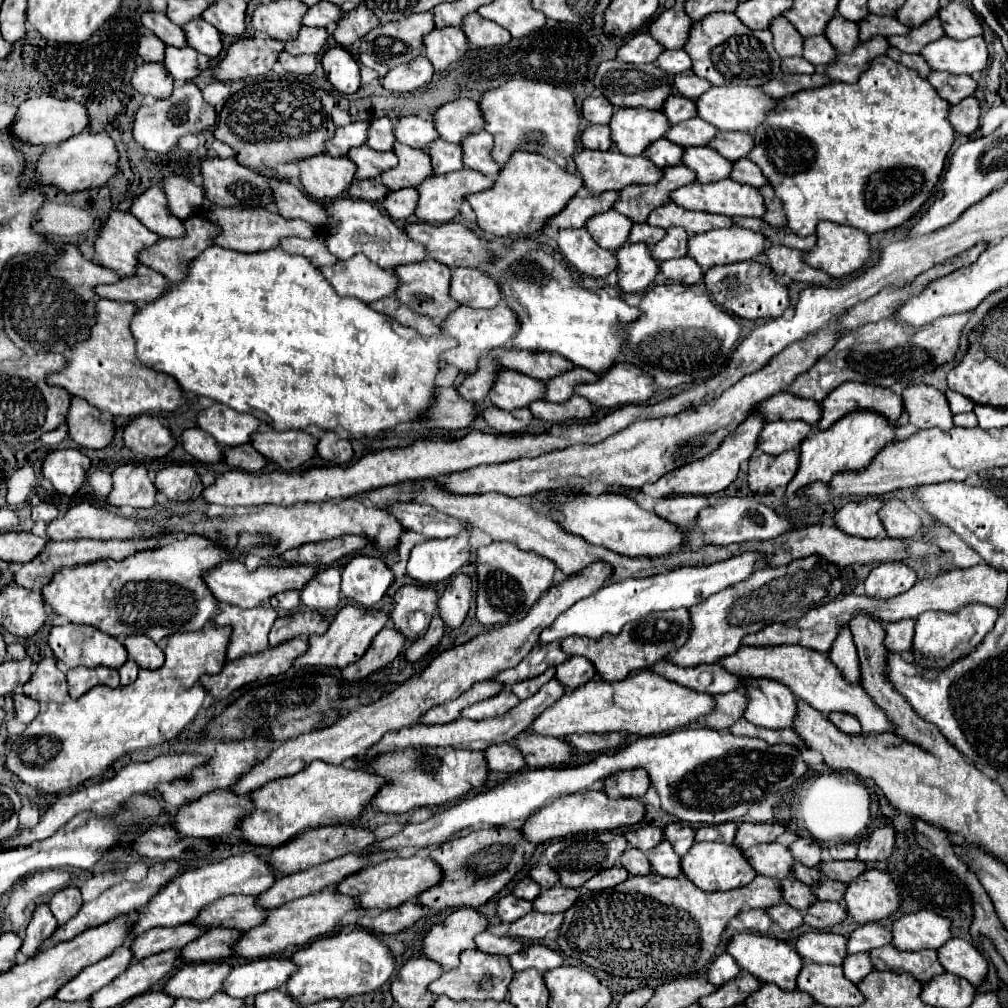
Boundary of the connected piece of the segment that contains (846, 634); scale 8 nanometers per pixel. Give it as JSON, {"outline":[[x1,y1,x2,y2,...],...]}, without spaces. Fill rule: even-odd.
{"outline":[[844,626,840,630,840,636,834,640,828,658,836,664,836,668,840,668,844,680,852,680,852,684,860,684,862,686,862,674,860,674,860,660,858,660,858,652,856,646,852,642,852,634,850,628]]}

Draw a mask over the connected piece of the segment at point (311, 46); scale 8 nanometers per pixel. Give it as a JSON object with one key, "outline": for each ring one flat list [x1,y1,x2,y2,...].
{"outline":[[302,28,298,38,286,42,286,52,300,56,300,54,322,54,330,38,328,28]]}

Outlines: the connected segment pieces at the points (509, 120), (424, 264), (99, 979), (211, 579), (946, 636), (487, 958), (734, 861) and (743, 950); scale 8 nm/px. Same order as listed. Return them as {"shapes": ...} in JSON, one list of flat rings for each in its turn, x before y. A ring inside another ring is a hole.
{"shapes":[[[510,80,500,88,486,92,480,100,484,112,484,128,494,136,492,156,498,164,506,164,512,152,538,152,552,160,562,160,574,156,580,138,580,114,574,102,574,94,532,80]],[[422,260,420,264,406,264,394,270,396,276,400,276,402,284,396,292,396,296,400,298,400,302,412,310,416,310,418,314,424,314,428,318,432,318,434,322,442,322,444,318,448,318,450,312,454,312,460,304,456,300,452,300,452,296,448,294,450,290,450,278,452,278,452,270,436,260]],[[120,946,110,956,84,968,76,978,72,978,68,984,64,984,56,992,56,998,64,1000,64,1002,88,1000,102,986,106,986,114,978,118,978,130,966,132,960,134,960,134,956,132,956,130,946]],[[226,562,226,564,210,570,204,576,204,580,206,580,208,588,212,590,212,594,216,596,216,600,230,602,240,608,256,608,280,592,302,590,304,584,308,584,308,580,312,580,312,576,316,576,316,572,318,572,316,566,288,566,288,568,262,566,254,572,248,572,242,562]],[[968,604,962,610,954,614,946,612,924,612,916,618,916,634,912,640,912,660,916,666,924,668,948,668,950,664,958,662,960,658,968,656,982,640,984,636,994,628,998,620,998,610,982,604]],[[468,950,468,952,462,952,460,956,460,966,454,968,454,970,448,970,444,972,438,980,434,980,430,984,430,990,440,996,448,996,452,1000,504,1000,506,998,506,992,508,992,508,984,512,982,512,968,508,968,510,962,508,958,504,956,494,956,494,954,486,954,486,952,480,952,480,950]],[[696,842,692,846,692,850,682,858,682,870,686,878,690,878,698,888,706,892,734,890,752,882,752,878,758,876,758,872,748,864,748,860,744,860,740,848,732,844,708,844,708,842]],[[736,934,732,936,730,944,728,944,728,954,732,954,738,962,738,966,746,972,750,972,752,976,756,976,762,982,772,982,780,988,784,988,786,992,796,990,796,976,800,974,800,968,804,964,804,960,798,956,796,948,792,948,792,944,782,942,778,938,770,938,770,936,762,936,762,934]]]}

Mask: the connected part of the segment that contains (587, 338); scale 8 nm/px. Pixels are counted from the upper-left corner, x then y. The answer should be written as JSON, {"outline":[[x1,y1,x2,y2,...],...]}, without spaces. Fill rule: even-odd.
{"outline":[[518,240,510,252,496,256,486,272,500,284,510,300,512,310,520,318,520,332,514,336,514,346,530,352,558,352,580,368,592,372,608,372,616,360,622,360,622,346,626,344,626,326,640,318,640,308,628,306,622,298,606,292,596,294,582,290,570,270,554,260,538,242]]}

